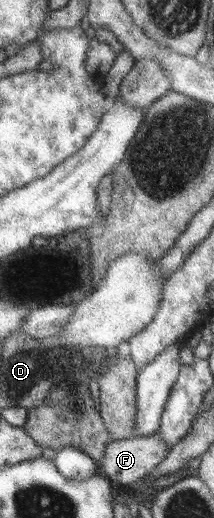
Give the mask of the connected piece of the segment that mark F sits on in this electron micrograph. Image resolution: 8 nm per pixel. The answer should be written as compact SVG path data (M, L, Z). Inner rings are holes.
M154 432L150 436L139 436L139 438L126 438L125 440L111 441L106 447L104 457L97 462L100 474L111 481L122 485L132 484L136 480L143 480L150 471L156 468L169 454L165 443L159 438L160 434Z

